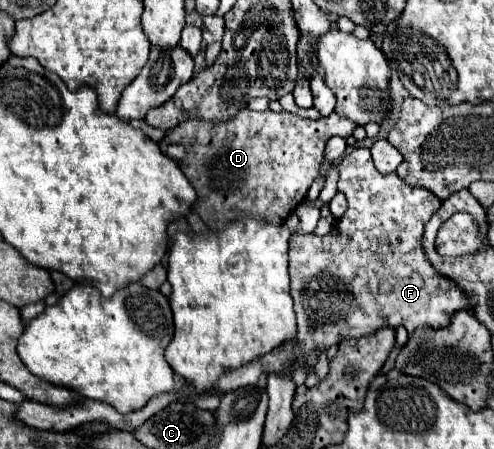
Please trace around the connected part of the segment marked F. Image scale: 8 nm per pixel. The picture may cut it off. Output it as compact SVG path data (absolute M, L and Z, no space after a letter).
M354 148L350 154L342 158L338 164L340 180L338 190L346 194L348 210L336 222L336 226L326 236L312 234L292 234L290 236L290 278L292 278L292 298L294 312L298 320L296 346L288 346L286 352L268 352L246 366L236 370L226 370L216 388L206 390L204 394L222 396L230 390L256 384L262 372L284 372L294 364L300 356L310 356L312 348L326 350L332 344L338 344L346 338L362 338L378 332L380 328L398 328L404 326L412 336L416 330L424 328L444 328L450 324L450 318L456 310L472 310L470 298L458 284L446 276L442 276L426 258L422 248L422 234L428 220L440 208L440 200L426 188L412 188L398 178L398 174L380 174L374 164L368 148Z

